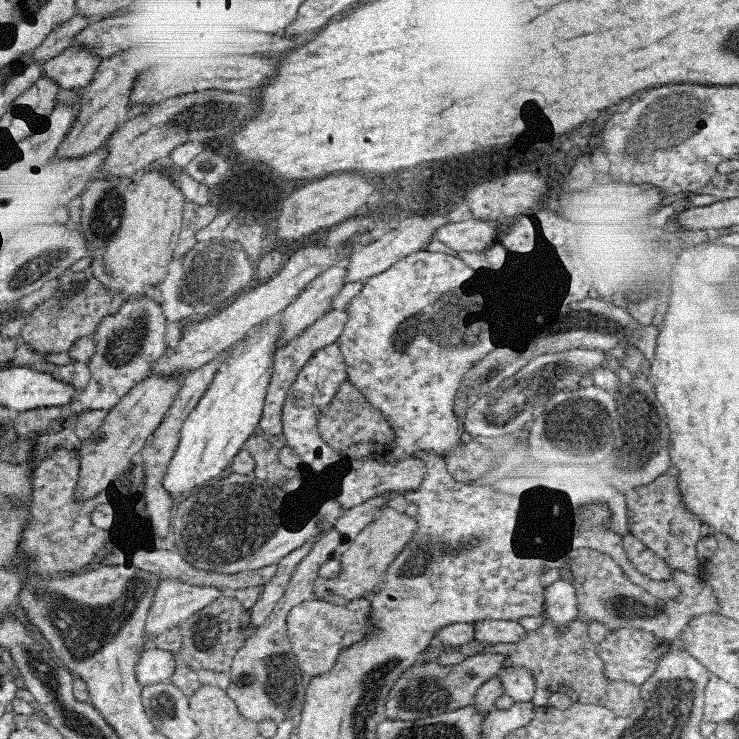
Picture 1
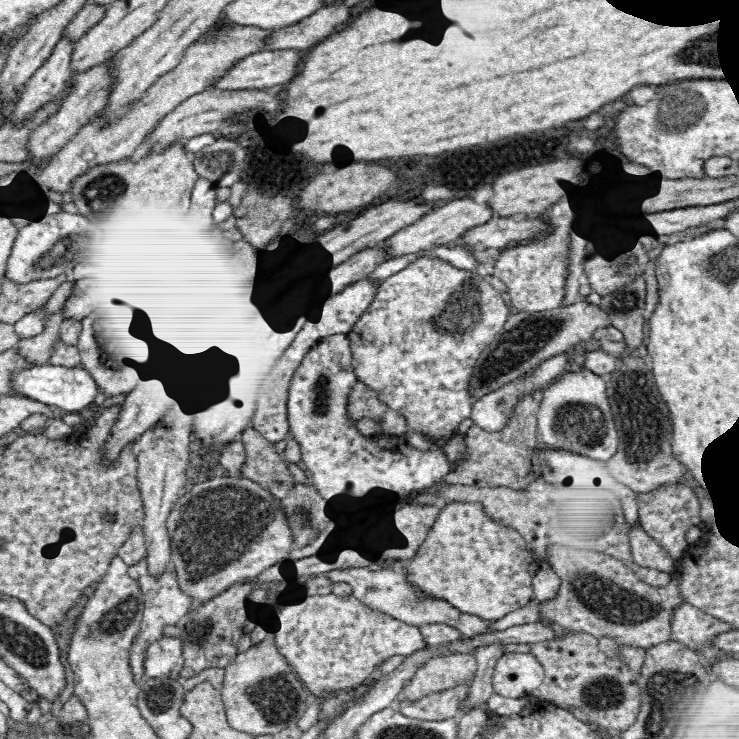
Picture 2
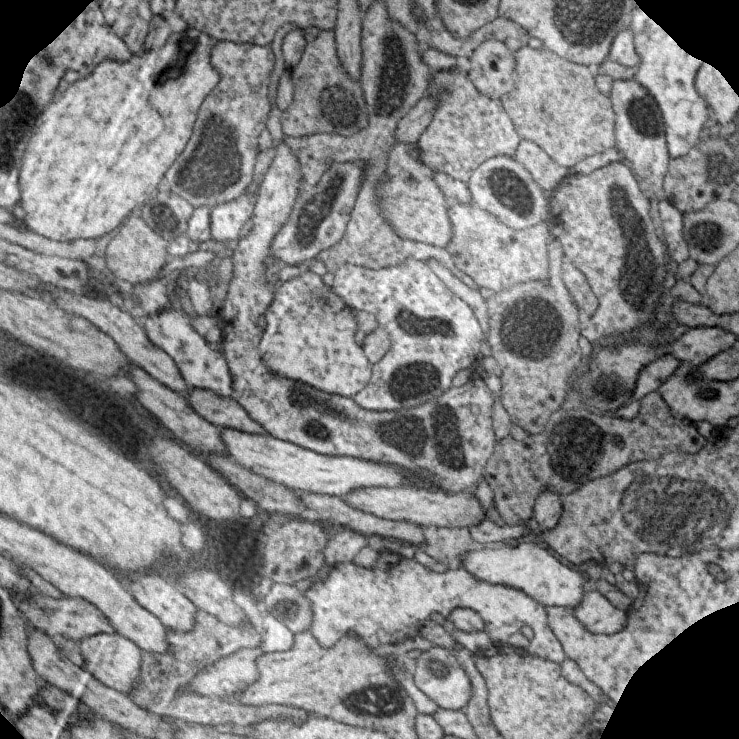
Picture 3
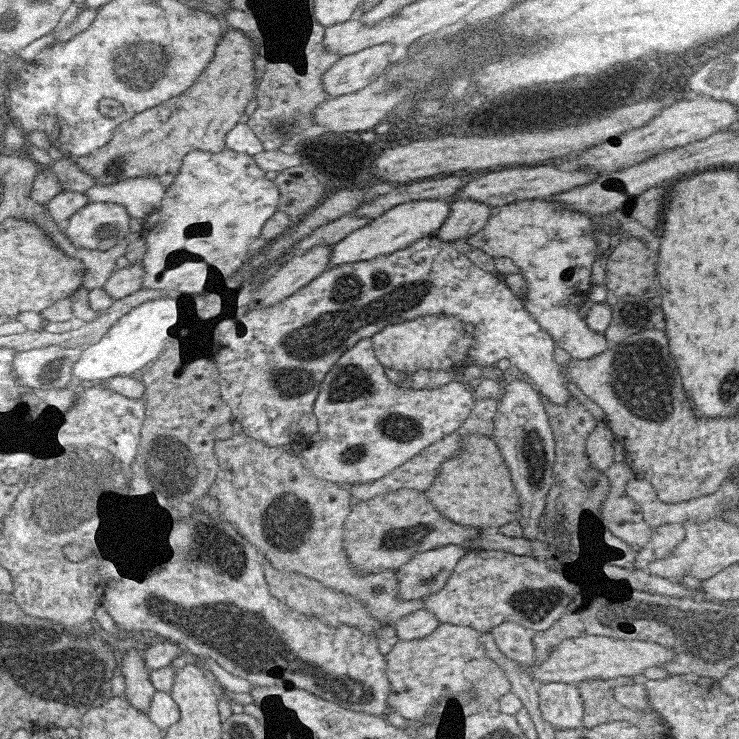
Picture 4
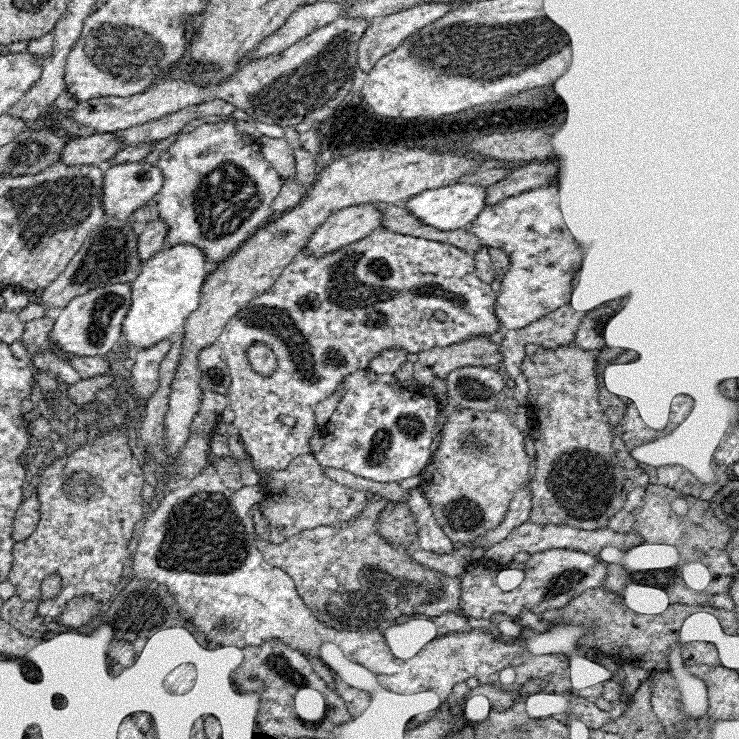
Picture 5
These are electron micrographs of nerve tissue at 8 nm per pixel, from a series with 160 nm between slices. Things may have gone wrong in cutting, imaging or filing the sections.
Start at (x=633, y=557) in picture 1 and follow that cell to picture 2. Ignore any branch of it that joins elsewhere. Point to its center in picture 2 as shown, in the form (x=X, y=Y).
(x=647, y=553)

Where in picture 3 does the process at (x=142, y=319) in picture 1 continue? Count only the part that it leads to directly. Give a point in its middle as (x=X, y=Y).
(x=389, y=601)

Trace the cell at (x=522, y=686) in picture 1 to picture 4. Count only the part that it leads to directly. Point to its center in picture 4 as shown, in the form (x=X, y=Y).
(x=516, y=641)

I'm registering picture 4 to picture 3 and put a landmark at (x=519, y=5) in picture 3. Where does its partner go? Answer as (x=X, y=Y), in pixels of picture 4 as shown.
(x=547, y=714)

